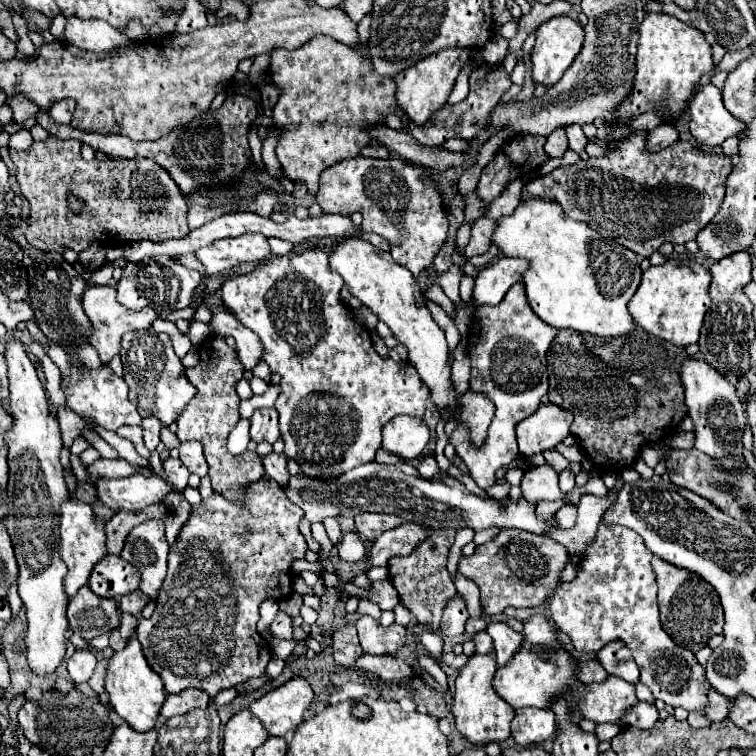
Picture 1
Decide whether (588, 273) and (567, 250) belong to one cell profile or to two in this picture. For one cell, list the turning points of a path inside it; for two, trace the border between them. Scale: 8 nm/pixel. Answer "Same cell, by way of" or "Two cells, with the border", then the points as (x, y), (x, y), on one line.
Same cell, by way of (586, 272)

